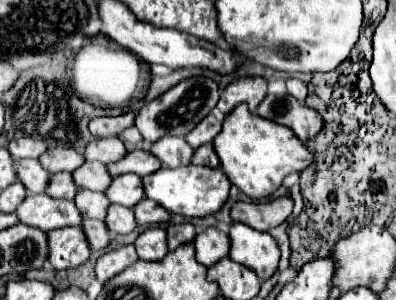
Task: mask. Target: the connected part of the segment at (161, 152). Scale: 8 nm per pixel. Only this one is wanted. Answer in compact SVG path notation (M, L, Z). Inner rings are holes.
M161 137L161 141L155 141L151 145L151 153L165 165L165 167L181 167L189 165L189 159L193 155L193 149L183 137Z

